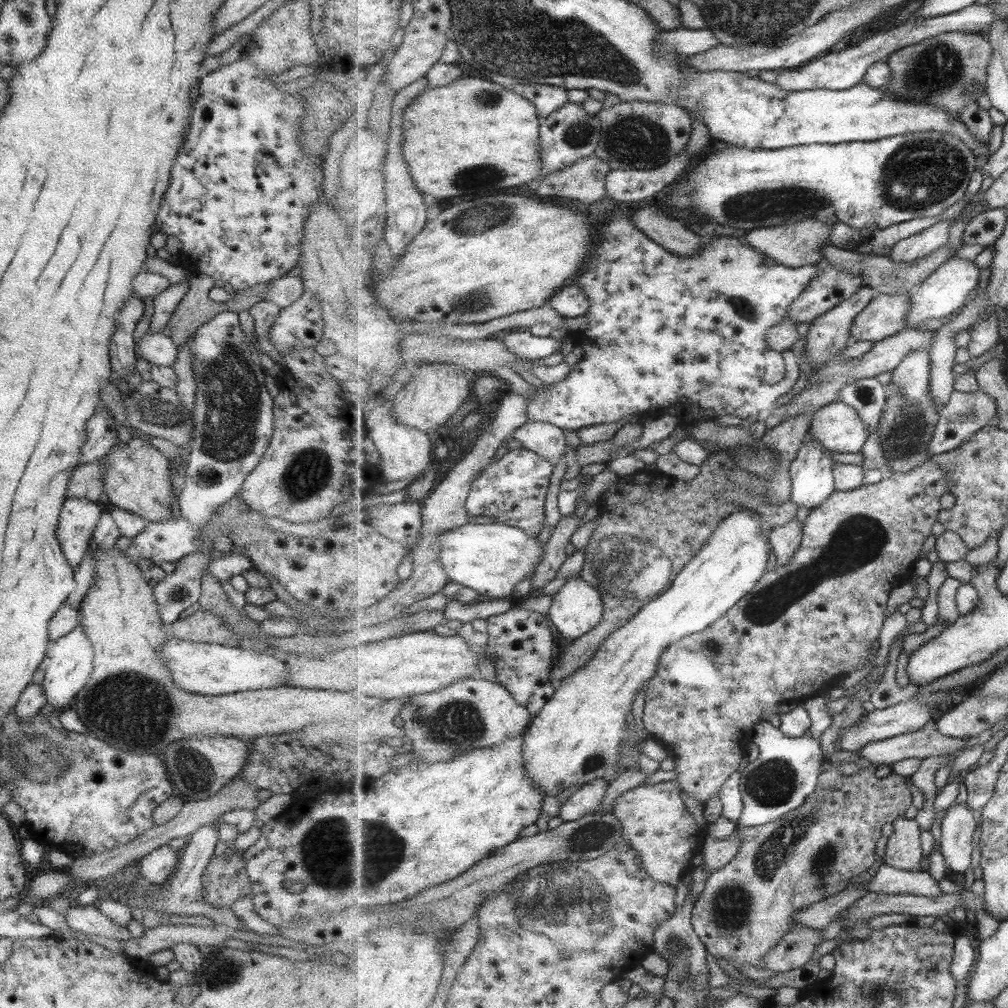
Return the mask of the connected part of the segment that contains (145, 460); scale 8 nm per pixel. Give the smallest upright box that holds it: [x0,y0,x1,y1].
[102,433,177,523]

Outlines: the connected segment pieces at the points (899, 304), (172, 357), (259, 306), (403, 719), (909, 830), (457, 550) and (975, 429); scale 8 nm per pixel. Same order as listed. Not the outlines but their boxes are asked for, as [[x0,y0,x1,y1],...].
[[853,292,913,342],[139,331,179,367],[249,300,280,361],[400,677,533,764],[885,815,922,872],[438,522,547,600],[930,391,998,456]]

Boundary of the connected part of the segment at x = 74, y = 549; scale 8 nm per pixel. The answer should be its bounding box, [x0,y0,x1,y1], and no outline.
[58,497,104,570]

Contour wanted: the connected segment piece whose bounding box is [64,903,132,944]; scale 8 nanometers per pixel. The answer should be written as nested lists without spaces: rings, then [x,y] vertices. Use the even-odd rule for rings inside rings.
[[[74,903],[64,918],[66,924],[74,930],[97,937],[115,939],[121,944],[126,943],[132,937],[127,927],[124,928],[112,922],[94,905],[80,906]]]

